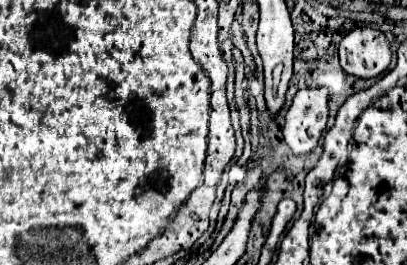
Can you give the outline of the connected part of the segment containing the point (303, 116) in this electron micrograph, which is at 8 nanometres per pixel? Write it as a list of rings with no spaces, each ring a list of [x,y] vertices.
[[[302,89],[296,93],[284,125],[284,137],[320,137],[328,119],[328,91]]]

